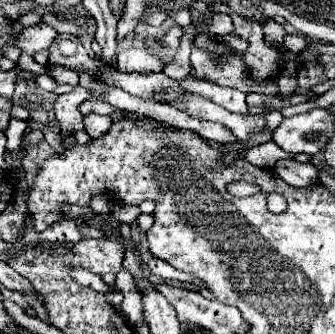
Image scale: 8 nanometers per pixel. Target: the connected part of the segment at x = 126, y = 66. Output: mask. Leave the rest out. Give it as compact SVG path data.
M129 47L117 53L119 71L137 71L137 73L161 73L163 61L159 55L149 53L145 47Z

